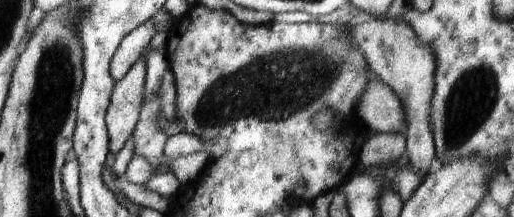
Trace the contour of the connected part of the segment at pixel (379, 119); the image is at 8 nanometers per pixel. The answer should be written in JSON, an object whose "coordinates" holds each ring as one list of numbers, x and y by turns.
{"coordinates":[[371,73,371,85,367,85,367,93,363,93,363,97,359,99,359,113,371,125,372,133,406,133,404,109,398,97,379,81,375,73]]}

